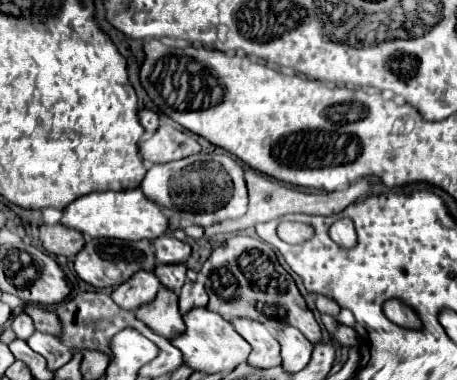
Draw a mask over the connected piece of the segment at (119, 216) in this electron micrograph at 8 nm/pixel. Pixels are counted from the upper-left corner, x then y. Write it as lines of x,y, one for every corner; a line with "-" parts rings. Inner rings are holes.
139,188
125,192
93,192
77,198
63,210
61,224
89,234
93,238
119,238
119,240
155,240
169,230
169,218
161,206
149,200

